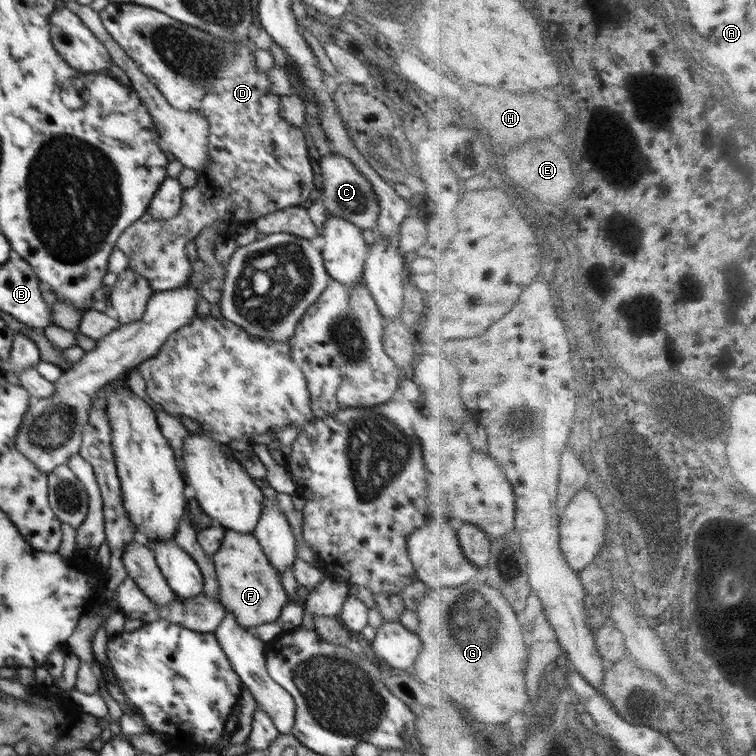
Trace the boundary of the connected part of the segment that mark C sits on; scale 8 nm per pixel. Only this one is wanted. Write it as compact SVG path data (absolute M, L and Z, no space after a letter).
M333 154L323 157L320 159L320 166L324 178L322 199L329 212L328 215L341 216L359 229L367 233L373 232L380 211L373 184L367 181L362 173L359 173L357 166L354 166L350 159L344 158L342 155Z

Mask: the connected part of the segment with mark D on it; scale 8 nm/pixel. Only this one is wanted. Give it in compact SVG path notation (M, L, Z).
M110 2L104 9L99 12L101 21L104 28L110 33L110 36L125 50L126 54L138 65L138 68L152 81L156 88L164 96L165 100L178 110L197 110L201 112L209 122L209 145L207 146L209 152L209 161L205 167L202 167L197 172L196 185L184 189L181 194L181 207L178 209L178 214L175 214L172 219L156 220L151 217L151 214L146 212L136 222L133 222L119 237L116 243L118 247L128 258L129 266L134 269L140 276L148 279L148 286L152 292L162 293L170 290L176 290L187 283L189 274L191 273L191 261L188 260L186 255L186 244L195 242L195 238L209 226L218 225L229 231L231 226L237 224L229 224L224 226L224 222L230 220L232 216L237 216L240 221L239 226L244 220L256 220L267 214L276 212L277 210L286 209L289 207L296 207L300 202L308 200L310 192L314 190L314 172L310 166L310 156L308 155L308 148L306 147L306 140L300 127L290 124L286 119L280 116L279 110L281 109L280 96L276 96L271 89L271 82L269 81L266 71L257 69L257 62L255 59L255 51L258 49L254 42L250 39L235 43L234 41L226 41L221 38L214 38L211 34L206 34L204 30L200 30L195 26L187 25L183 22L178 22L174 18L170 18L167 14L154 10L142 5L135 5L134 3L112 3Z

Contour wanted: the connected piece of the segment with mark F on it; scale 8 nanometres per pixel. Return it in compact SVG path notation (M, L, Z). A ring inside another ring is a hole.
M226 530L224 542L212 560L218 574L222 606L236 617L240 626L252 629L259 624L277 622L282 607L290 600L277 570L270 564L253 533Z

